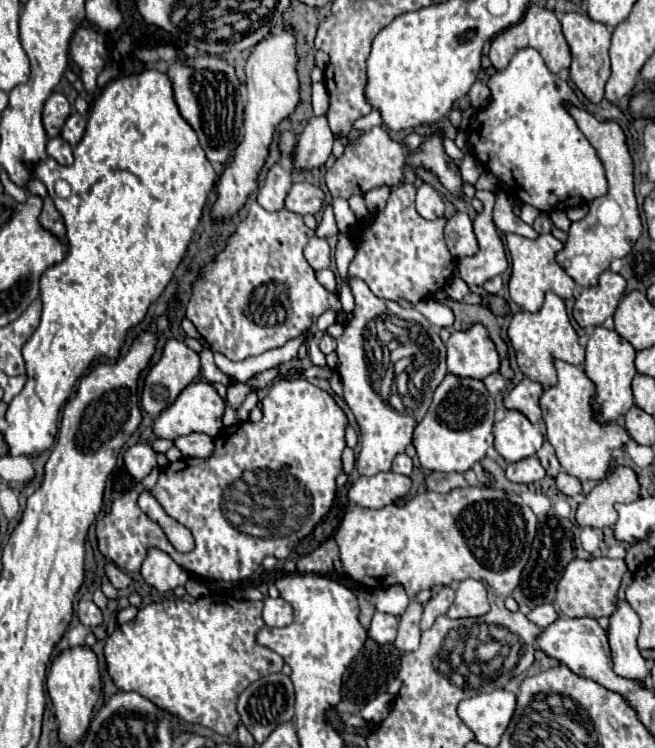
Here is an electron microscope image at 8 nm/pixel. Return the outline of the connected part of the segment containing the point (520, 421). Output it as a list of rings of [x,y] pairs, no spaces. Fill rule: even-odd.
[[[507,411],[505,419],[493,425],[495,449],[507,461],[515,463],[535,455],[541,449],[543,435],[519,411]]]

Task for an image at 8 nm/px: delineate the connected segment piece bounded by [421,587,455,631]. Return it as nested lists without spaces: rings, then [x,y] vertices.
[[[443,587],[439,593],[435,593],[429,603],[425,603],[425,609],[423,609],[423,617],[421,617],[421,631],[427,631],[429,627],[433,627],[433,621],[439,617],[439,615],[445,615],[449,605],[453,603],[455,599],[455,591],[451,587]]]

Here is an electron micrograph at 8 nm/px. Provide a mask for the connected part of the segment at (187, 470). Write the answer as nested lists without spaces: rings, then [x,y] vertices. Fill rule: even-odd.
[[[307,379],[275,381],[261,401],[261,411],[263,419],[259,423],[245,421],[223,427],[215,437],[215,455],[211,459],[205,461],[183,457],[175,463],[169,463],[161,471],[157,485],[151,489],[151,495],[161,503],[165,513],[193,533],[193,551],[177,553],[177,549],[167,541],[161,525],[139,509],[137,497],[141,495],[143,486],[138,482],[119,499],[115,499],[111,511],[97,521],[97,547],[101,555],[127,573],[139,573],[149,547],[157,547],[189,575],[215,581],[247,579],[267,555],[287,559],[297,543],[313,533],[315,525],[329,513],[335,501],[335,479],[341,473],[341,453],[345,449],[345,429],[349,419],[327,391],[319,389]]]

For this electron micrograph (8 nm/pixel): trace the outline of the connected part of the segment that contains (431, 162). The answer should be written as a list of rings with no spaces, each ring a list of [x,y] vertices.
[[[443,133],[433,135],[429,141],[425,141],[419,151],[411,153],[407,157],[407,163],[411,167],[425,167],[431,169],[439,181],[445,185],[445,189],[449,189],[451,193],[455,193],[457,197],[461,197],[461,175],[457,165],[451,161],[451,157],[445,153],[443,145],[441,145]]]

